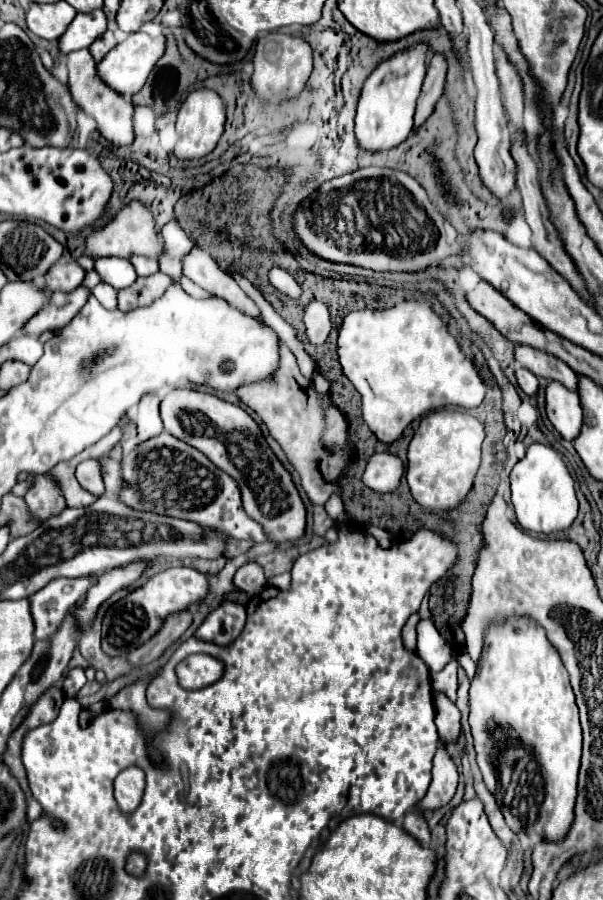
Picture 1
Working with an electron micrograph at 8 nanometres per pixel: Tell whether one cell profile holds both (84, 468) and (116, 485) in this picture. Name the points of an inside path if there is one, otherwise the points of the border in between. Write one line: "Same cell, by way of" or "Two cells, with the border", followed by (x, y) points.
Two cells, with the border (97, 460), (99, 468), (101, 469), (101, 476), (105, 485), (106, 495)

